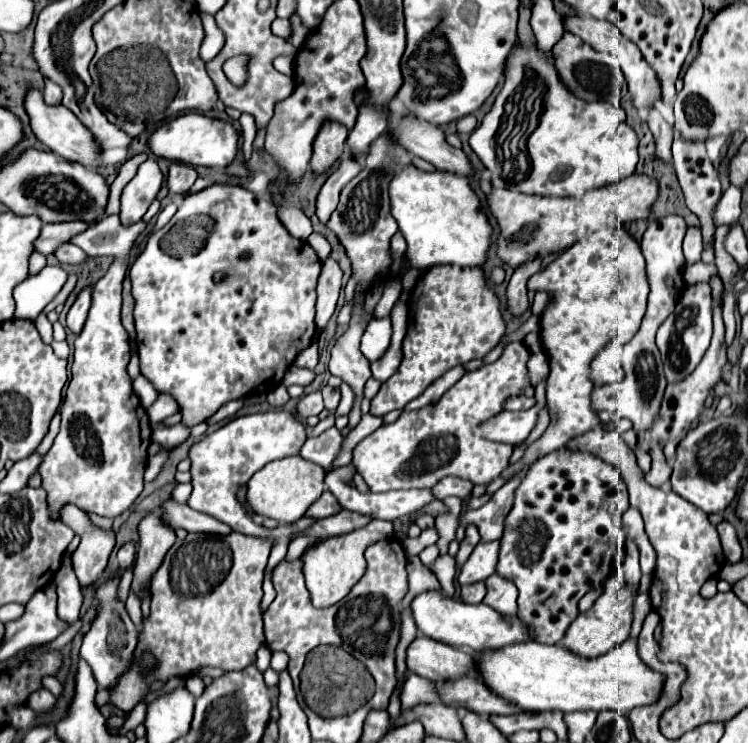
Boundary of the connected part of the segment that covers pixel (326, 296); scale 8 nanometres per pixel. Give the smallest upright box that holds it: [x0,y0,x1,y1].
[316,259,342,329]

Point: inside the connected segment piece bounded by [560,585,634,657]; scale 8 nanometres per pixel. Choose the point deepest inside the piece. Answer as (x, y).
(593, 633)

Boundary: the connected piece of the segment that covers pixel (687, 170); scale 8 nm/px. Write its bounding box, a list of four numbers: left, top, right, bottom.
[672,137,720,243]

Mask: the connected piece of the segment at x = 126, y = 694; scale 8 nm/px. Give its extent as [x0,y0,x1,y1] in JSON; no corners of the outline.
[96,533,272,711]

